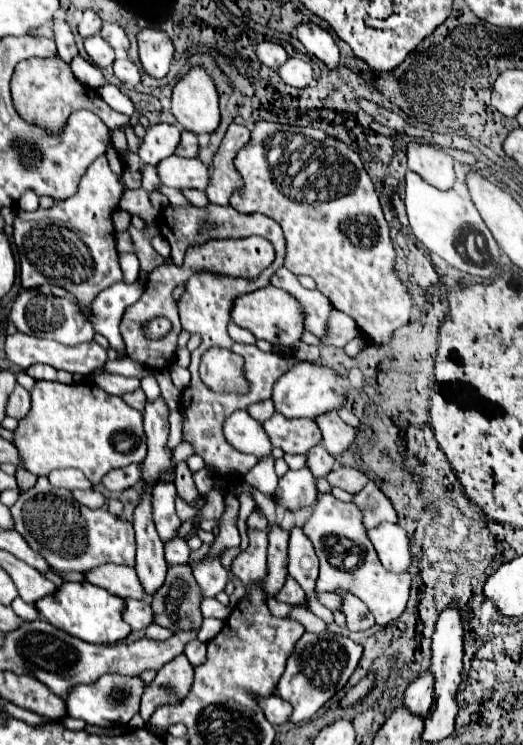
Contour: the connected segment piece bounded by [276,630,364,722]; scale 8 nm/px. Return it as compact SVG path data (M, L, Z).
M328 630L322 634L304 634L296 644L296 652L288 658L286 672L282 674L276 688L278 696L292 702L294 712L290 722L308 722L338 690L342 690L356 670L362 652L364 648L358 642Z

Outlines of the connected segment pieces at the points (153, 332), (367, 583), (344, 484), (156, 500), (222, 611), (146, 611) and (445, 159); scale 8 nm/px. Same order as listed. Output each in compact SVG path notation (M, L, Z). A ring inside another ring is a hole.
M154 318L154 322L148 322L150 326L148 326L148 330L146 332L150 332L148 336L152 338L152 336L164 336L166 332L168 332L168 328L170 328L170 322L168 320L164 320L164 318Z
M332 494L320 496L308 522L302 526L302 530L312 540L314 550L320 558L320 576L316 580L318 594L346 590L358 596L368 606L368 610L374 614L376 624L380 626L386 626L388 622L396 620L402 614L402 610L406 608L408 596L410 596L410 574L408 572L392 574L380 564L372 542L368 542L368 534L362 522L360 508L354 506L354 502L340 502ZM354 548L360 550L360 558L348 568L346 558L354 552Z
M336 466L330 474L328 474L328 482L330 486L342 488L346 492L360 492L366 484L368 484L368 476L356 468L346 468L346 466Z
M172 482L156 484L154 498L152 498L152 508L154 508L152 514L154 514L154 524L162 542L174 540L182 526L174 510L174 498L176 498L176 488Z
M204 598L202 600L202 616L204 618L226 620L228 614L230 614L230 606L222 606L216 598Z
M126 600L126 610L124 610L124 620L132 626L132 630L144 630L154 622L152 606L146 600Z
M408 142L408 168L420 174L428 184L448 190L454 184L454 168L452 158L434 144Z

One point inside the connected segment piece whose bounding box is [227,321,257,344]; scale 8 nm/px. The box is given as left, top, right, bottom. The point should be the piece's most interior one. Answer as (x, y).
(238, 334)

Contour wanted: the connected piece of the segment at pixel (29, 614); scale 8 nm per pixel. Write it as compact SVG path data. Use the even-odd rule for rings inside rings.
M16 598L16 600L12 602L12 608L14 608L14 612L16 612L20 618L24 618L24 620L28 620L28 622L32 622L32 620L40 618L40 614L38 614L36 606L34 606L34 604L24 602L22 598Z

